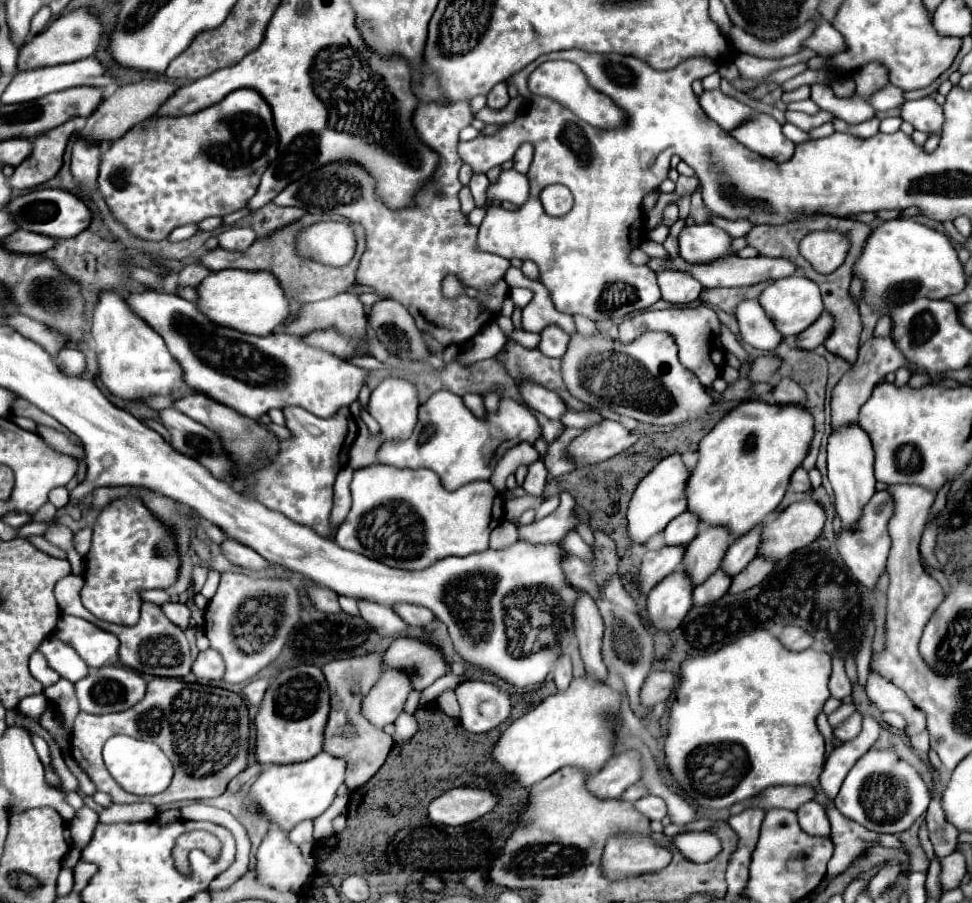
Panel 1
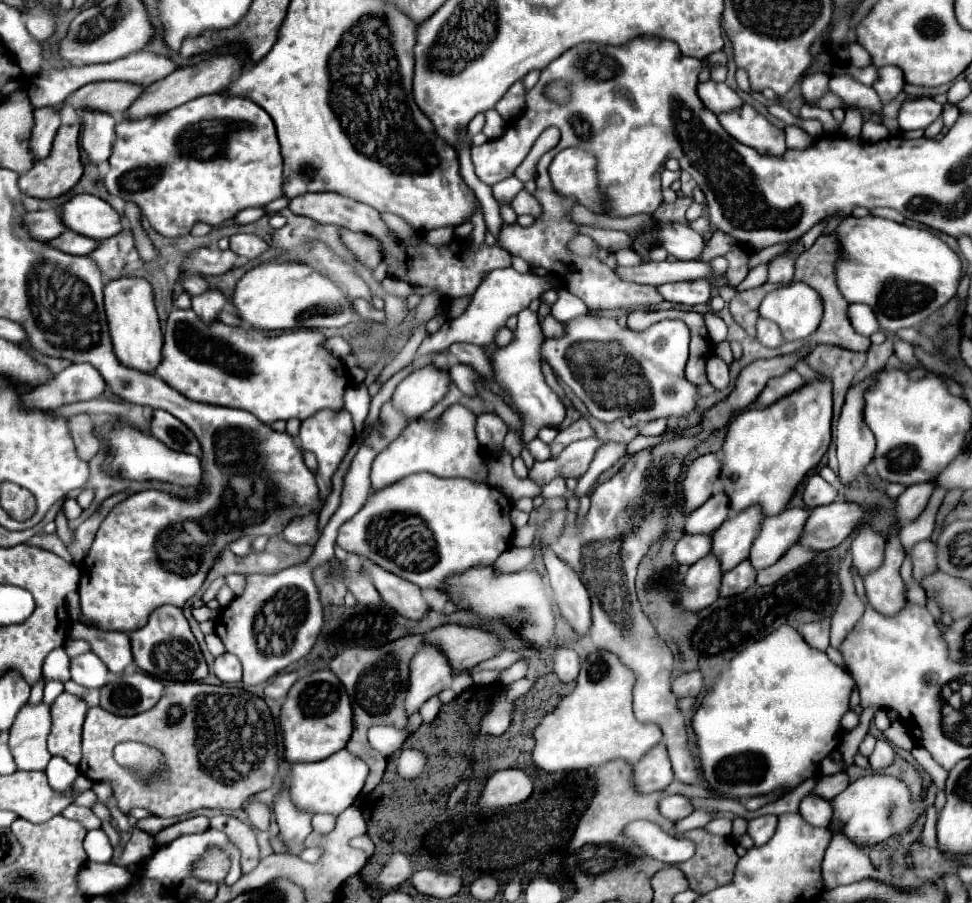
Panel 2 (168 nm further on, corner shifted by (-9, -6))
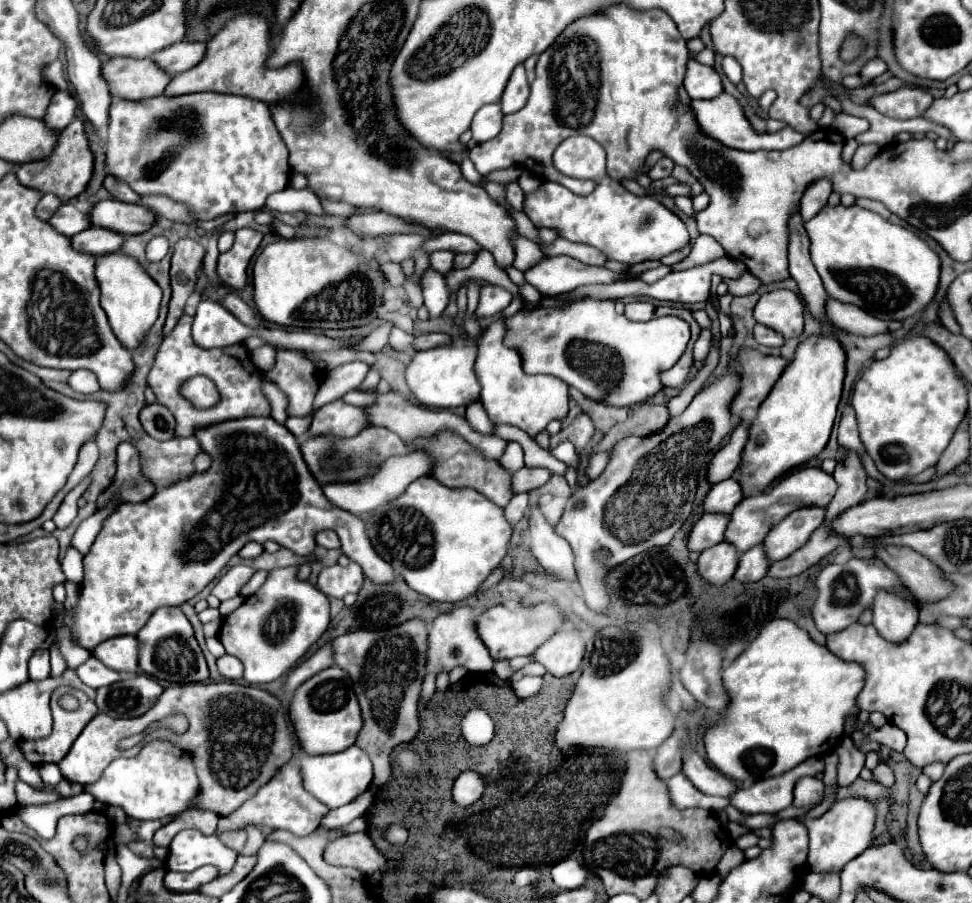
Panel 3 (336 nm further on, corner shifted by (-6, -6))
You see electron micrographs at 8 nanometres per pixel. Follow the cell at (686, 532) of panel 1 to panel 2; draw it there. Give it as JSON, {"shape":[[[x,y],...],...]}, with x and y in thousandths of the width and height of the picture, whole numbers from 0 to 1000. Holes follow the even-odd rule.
{"shape":[[[735,547],[726,558],[722,558],[718,565],[714,565],[704,580],[704,591],[710,589],[722,589],[722,591],[733,591],[735,587],[741,585],[741,580],[751,571],[749,554],[745,547]]]}

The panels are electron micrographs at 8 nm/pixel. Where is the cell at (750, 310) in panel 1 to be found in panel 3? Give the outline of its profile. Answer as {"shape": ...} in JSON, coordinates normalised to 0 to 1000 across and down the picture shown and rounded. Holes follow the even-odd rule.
{"shape":[[[777,359],[777,377],[781,381],[793,383],[793,385],[801,385],[808,379],[808,374],[801,372],[801,368],[797,368],[797,365],[793,365],[793,363],[785,361],[785,359]]]}

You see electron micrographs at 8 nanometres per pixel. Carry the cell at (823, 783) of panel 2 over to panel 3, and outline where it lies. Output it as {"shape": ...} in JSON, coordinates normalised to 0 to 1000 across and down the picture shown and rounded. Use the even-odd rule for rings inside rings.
{"shape":[[[869,815],[865,819],[865,824],[861,826],[861,833],[869,833],[869,837],[863,837],[863,859],[869,859],[869,870],[873,870],[886,855],[886,850],[890,848],[890,833],[882,831],[878,826],[878,819],[873,815]]]}

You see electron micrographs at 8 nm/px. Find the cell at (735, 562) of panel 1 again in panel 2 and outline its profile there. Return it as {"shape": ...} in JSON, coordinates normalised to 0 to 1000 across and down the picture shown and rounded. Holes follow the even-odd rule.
{"shape":[[[811,563],[800,571],[788,574],[782,583],[782,589],[780,589],[780,594],[772,607],[772,616],[770,616],[776,631],[790,629],[815,602],[819,602],[829,574],[831,574],[831,565],[827,565],[827,563]]]}

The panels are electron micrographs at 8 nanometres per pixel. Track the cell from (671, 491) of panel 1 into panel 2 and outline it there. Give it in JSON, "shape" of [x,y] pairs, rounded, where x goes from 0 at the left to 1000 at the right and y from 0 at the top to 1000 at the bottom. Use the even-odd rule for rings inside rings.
{"shape":[[[724,503],[706,516],[704,529],[700,534],[700,551],[704,567],[720,563],[735,547],[735,534],[739,532],[739,525],[739,503]]]}

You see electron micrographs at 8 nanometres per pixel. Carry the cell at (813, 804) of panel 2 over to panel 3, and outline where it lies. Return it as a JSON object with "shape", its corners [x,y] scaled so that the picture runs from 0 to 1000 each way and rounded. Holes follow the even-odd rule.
{"shape":[[[828,859],[824,864],[820,864],[818,868],[818,886],[816,886],[816,893],[824,895],[824,893],[834,893],[834,890],[841,890],[845,884],[847,884],[847,866],[843,862],[834,862],[834,859]]]}

